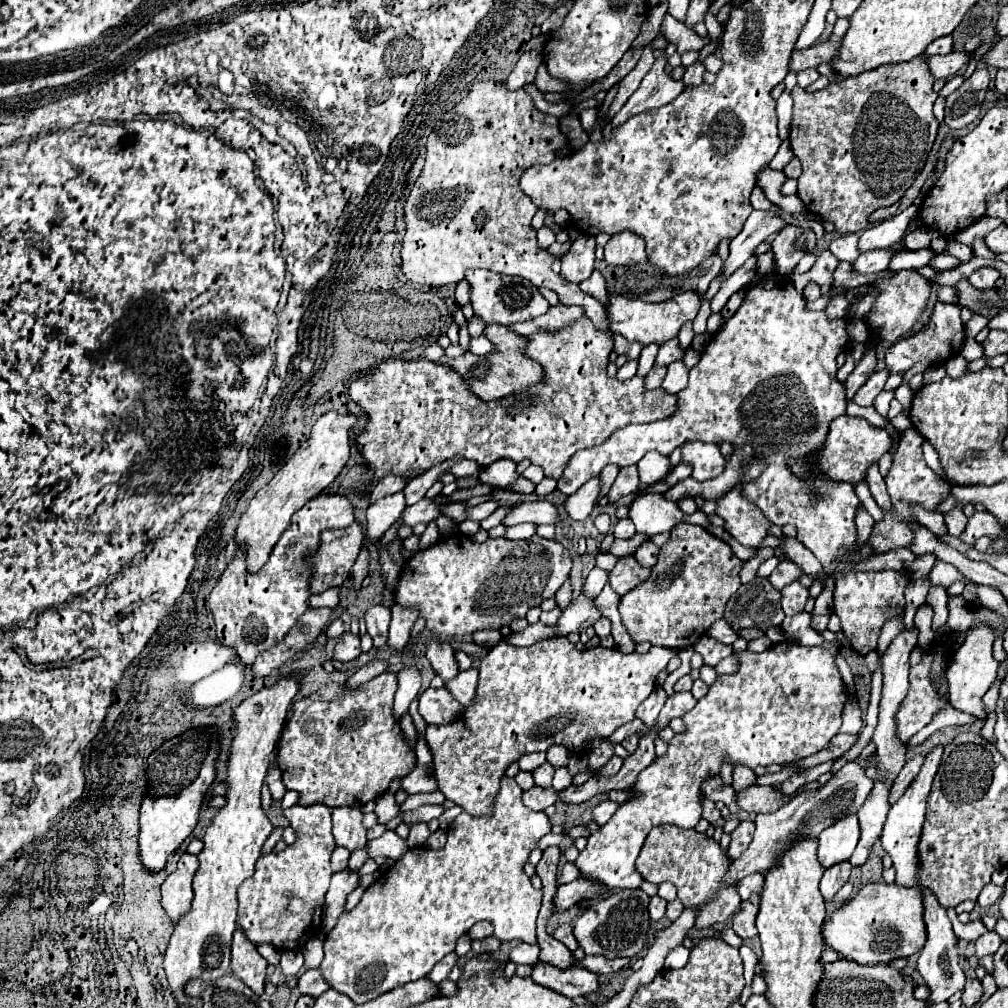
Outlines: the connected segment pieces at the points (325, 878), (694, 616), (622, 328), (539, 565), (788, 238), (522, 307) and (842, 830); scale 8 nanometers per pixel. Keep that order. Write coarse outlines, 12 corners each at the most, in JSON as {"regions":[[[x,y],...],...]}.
{"regions":[[[331,808],[283,812],[297,840],[237,892],[253,944],[299,950],[321,928]],[[677,524],[621,598],[635,644],[691,648],[723,618],[741,560]],[[609,294],[609,330],[667,342],[699,312],[699,294],[665,302]],[[463,534],[403,564],[395,604],[463,640],[555,596],[555,540]],[[787,224],[771,242],[779,274],[813,252],[815,232]],[[469,268],[471,306],[487,324],[549,310],[521,276]],[[857,812],[819,834],[823,868],[849,860],[859,842]]]}

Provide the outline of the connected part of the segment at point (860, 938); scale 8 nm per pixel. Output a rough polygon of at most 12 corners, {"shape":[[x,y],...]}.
{"shape":[[865,884],[823,922],[857,964],[923,948],[923,894]]}

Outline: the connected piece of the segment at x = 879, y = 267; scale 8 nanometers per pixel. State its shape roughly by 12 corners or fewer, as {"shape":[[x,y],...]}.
{"shape":[[903,240],[883,250],[863,252],[853,268],[859,274],[883,272],[893,254],[905,250]]}

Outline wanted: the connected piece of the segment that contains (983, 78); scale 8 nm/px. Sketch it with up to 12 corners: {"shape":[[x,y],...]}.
{"shape":[[975,70],[945,98],[945,124],[969,126],[981,112],[989,72]]}

